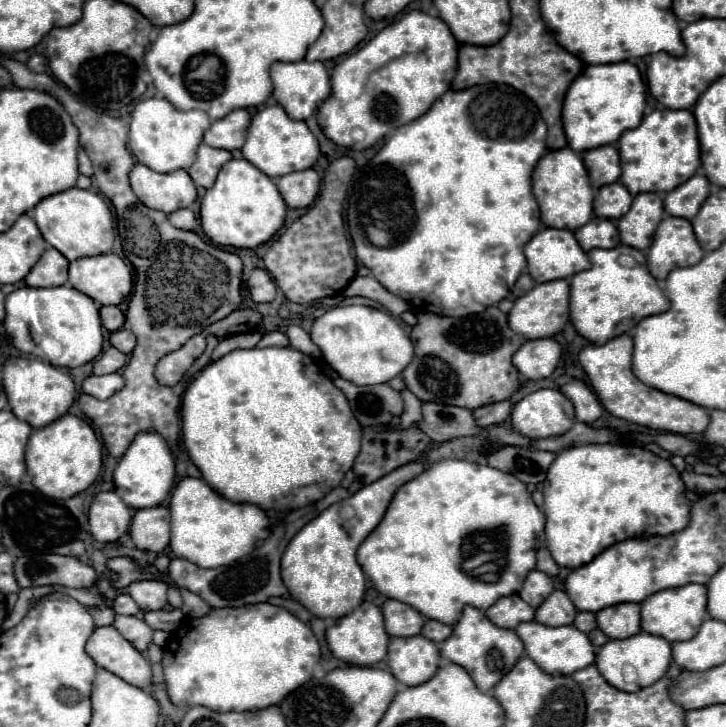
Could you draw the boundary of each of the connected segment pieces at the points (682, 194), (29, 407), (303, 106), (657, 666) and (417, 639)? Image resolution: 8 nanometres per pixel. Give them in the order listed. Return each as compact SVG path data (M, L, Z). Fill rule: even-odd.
M704 175L690 177L684 185L672 189L664 199L666 213L682 219L696 217L700 205L710 193L710 181Z
M20 357L8 359L2 373L4 373L4 379L2 379L4 391L8 393L8 403L12 413L16 413L20 421L28 421L28 425L32 425L34 429L50 425L52 421L66 415L76 399L76 385L72 377L66 371L46 361L20 359Z
M296 61L296 63L274 63L270 67L270 77L274 83L272 97L278 101L278 105L284 107L288 117L296 121L306 121L318 105L330 95L330 79L326 73L326 67L320 61L308 63L308 61Z
M638 633L628 639L616 639L602 645L596 653L596 667L600 675L616 689L634 693L638 689L644 689L658 679L662 679L672 663L672 649L670 643L662 637L652 637L650 633Z
M422 635L394 637L388 645L388 665L392 675L404 685L422 685L438 669L440 653L434 641Z

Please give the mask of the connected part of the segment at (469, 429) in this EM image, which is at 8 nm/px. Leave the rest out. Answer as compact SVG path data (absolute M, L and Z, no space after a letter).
M422 403L422 421L418 421L416 427L424 431L434 443L482 433L482 429L476 427L470 409L438 403Z

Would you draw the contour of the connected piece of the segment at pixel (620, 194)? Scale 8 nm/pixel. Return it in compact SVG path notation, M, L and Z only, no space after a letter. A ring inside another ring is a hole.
M612 183L612 185L604 185L596 199L594 199L594 213L596 217L602 219L620 219L632 205L632 195L628 193L628 189L624 189L622 183Z

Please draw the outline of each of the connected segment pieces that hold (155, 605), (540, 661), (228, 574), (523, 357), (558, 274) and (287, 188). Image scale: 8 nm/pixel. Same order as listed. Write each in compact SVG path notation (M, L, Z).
M140 579L128 585L128 595L140 605L142 611L162 609L166 605L168 585L156 579Z
M530 621L530 623L520 623L514 631L522 639L528 657L532 657L536 661L536 665L540 665L540 669L544 669L546 673L572 675L574 671L584 669L584 667L594 663L594 647L592 647L588 635L580 633L574 625L546 627L546 625L540 625L536 621Z
M336 487L332 489L332 493L328 493L328 497L324 497L320 503L316 505L308 505L300 511L294 511L294 513L288 513L286 519L288 519L288 537L286 537L286 527L280 525L274 529L272 537L268 537L260 547L256 547L250 555L230 563L230 565L224 565L224 567L216 567L216 569L202 569L194 563L190 563L188 559L172 559L170 561L170 569L168 569L168 575L172 577L172 583L176 587L186 587L190 589L192 593L200 595L210 607L240 607L240 605L248 605L248 603L260 603L260 601L268 601L270 597L280 597L286 593L286 587L282 583L282 577L280 577L280 557L288 545L288 541L310 521L314 519L322 509L330 507L332 503L344 499L348 495L346 489L342 487Z
M536 339L526 341L512 357L516 369L526 379L544 379L550 377L562 357L562 347L556 339Z
M542 229L524 247L528 273L536 283L568 279L590 269L588 255L568 229Z
M314 169L296 171L296 173L288 173L284 177L278 177L276 187L288 207L306 209L314 203L316 195L318 195L320 177Z

